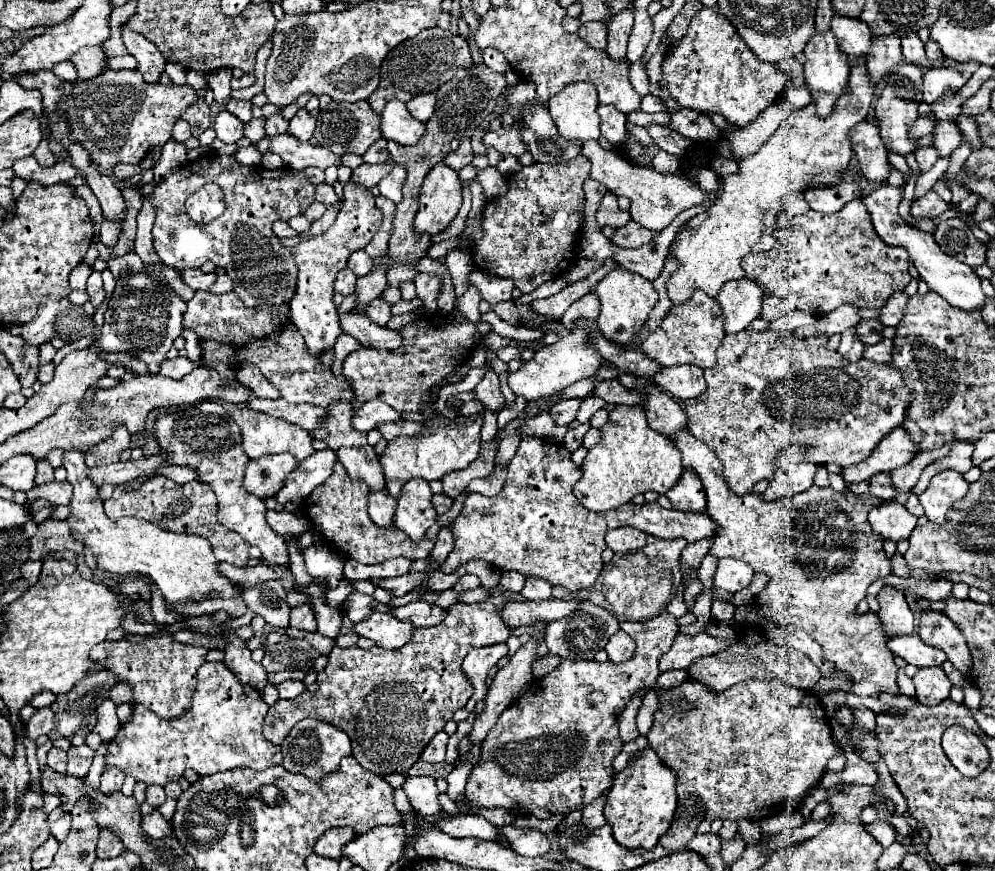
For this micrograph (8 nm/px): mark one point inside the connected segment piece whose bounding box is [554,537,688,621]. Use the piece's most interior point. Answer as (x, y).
(634, 587)

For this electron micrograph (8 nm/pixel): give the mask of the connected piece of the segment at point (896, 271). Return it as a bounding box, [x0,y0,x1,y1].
[756,199,912,315]

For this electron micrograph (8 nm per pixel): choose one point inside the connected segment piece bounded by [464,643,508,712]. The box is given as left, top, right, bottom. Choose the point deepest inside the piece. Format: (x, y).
(478, 663)

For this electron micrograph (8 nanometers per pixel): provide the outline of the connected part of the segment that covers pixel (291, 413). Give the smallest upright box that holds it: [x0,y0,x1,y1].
[246,395,326,431]

